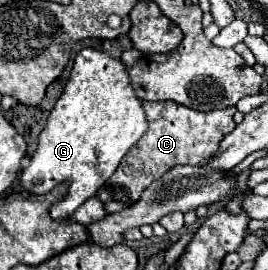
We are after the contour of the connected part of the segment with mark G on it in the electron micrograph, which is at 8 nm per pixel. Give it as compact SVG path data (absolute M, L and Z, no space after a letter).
M84 48L78 52L70 80L40 132L38 150L34 152L30 166L22 170L22 186L32 194L46 194L68 180L68 196L50 210L54 220L68 218L116 172L124 154L146 134L146 130L148 120L142 100L136 96L122 60L94 48Z

